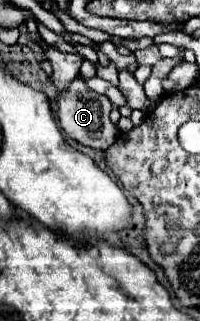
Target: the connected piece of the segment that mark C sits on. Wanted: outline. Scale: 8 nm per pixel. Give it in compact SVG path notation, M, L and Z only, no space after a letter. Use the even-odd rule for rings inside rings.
M78 76L70 82L70 86L66 90L58 90L58 98L56 98L56 104L58 104L58 120L60 120L60 126L62 130L78 140L80 144L84 146L90 146L90 148L98 148L98 150L106 150L110 144L116 142L118 138L118 128L110 122L110 110L112 110L112 102L108 100L108 96L102 96L102 94L96 94L94 90L90 90L86 86L86 82Z

